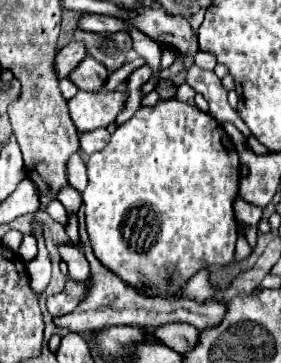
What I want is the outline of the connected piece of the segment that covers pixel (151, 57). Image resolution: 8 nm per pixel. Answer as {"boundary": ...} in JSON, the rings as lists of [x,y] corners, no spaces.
{"boundary":[[[132,31],[132,39],[134,39],[134,51],[146,59],[146,63],[154,69],[154,77],[158,75],[158,69],[160,69],[160,45],[158,43],[152,43],[152,39]]]}

